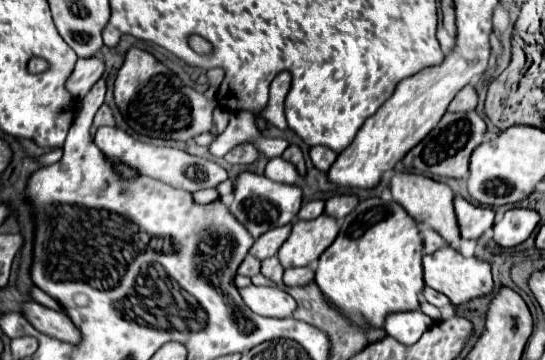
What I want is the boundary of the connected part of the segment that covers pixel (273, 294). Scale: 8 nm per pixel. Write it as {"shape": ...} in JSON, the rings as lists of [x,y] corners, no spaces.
{"shape":[[[247,286],[239,294],[247,308],[267,318],[289,318],[297,308],[297,302],[277,286]]]}

